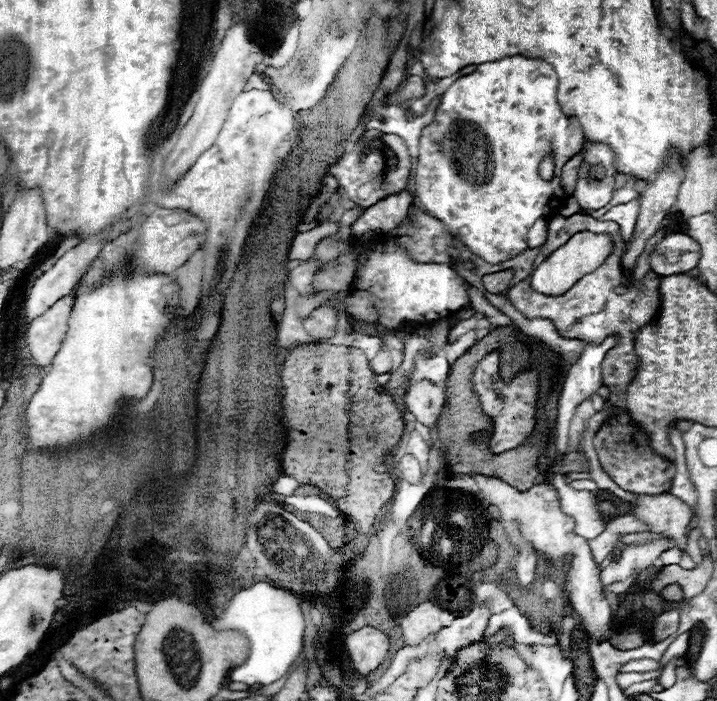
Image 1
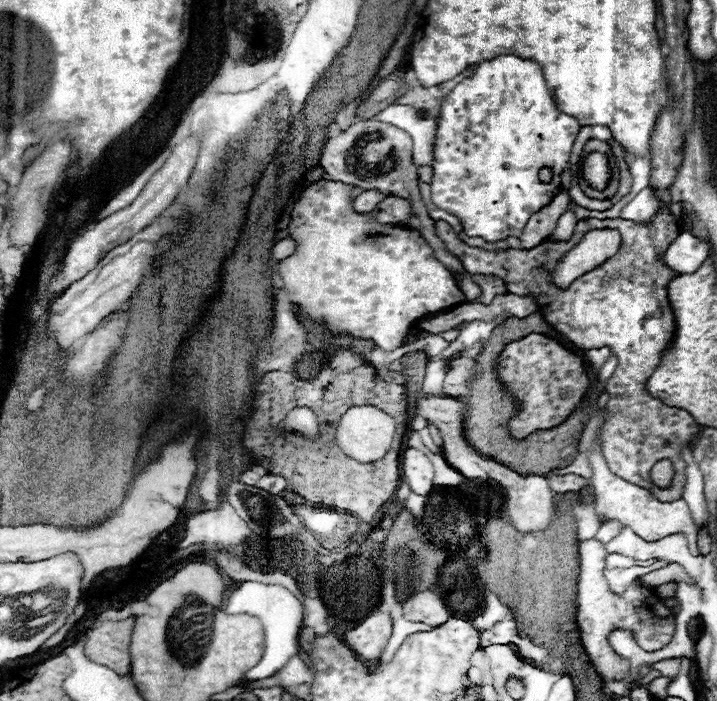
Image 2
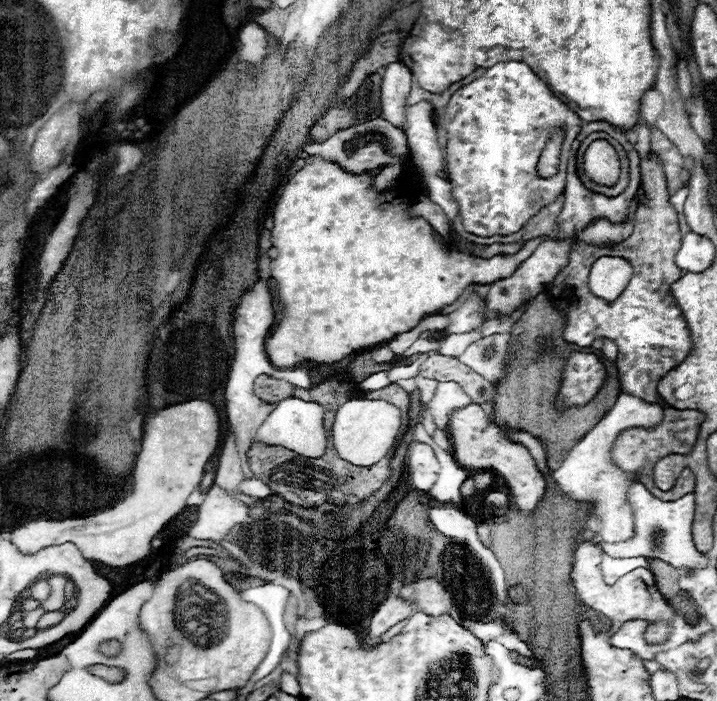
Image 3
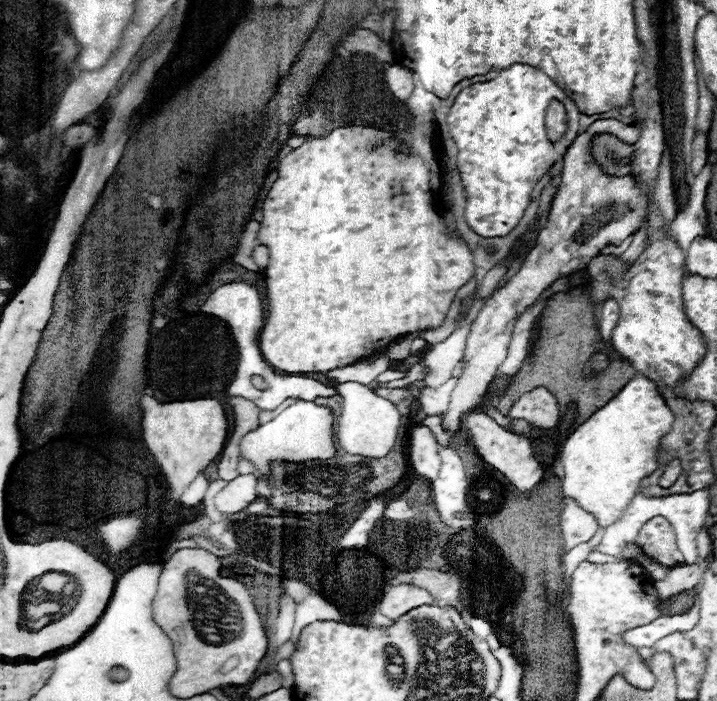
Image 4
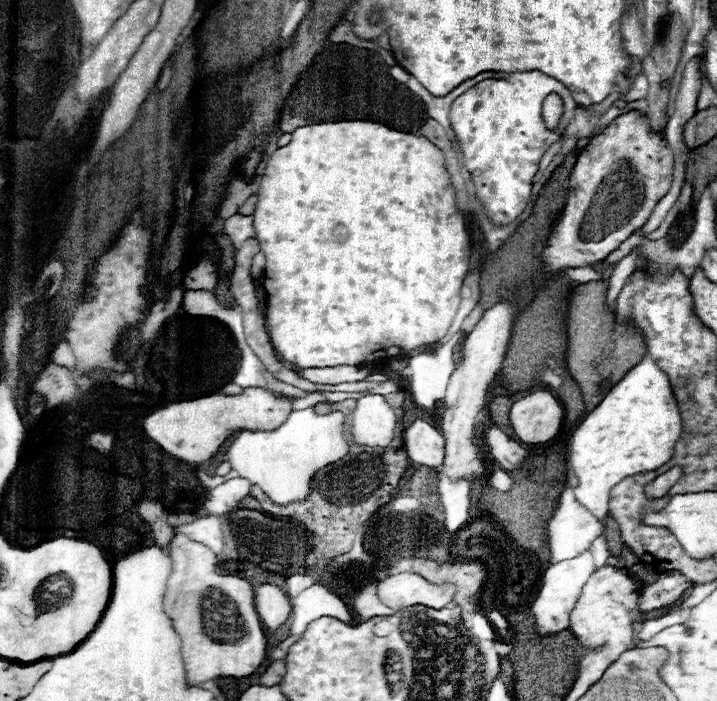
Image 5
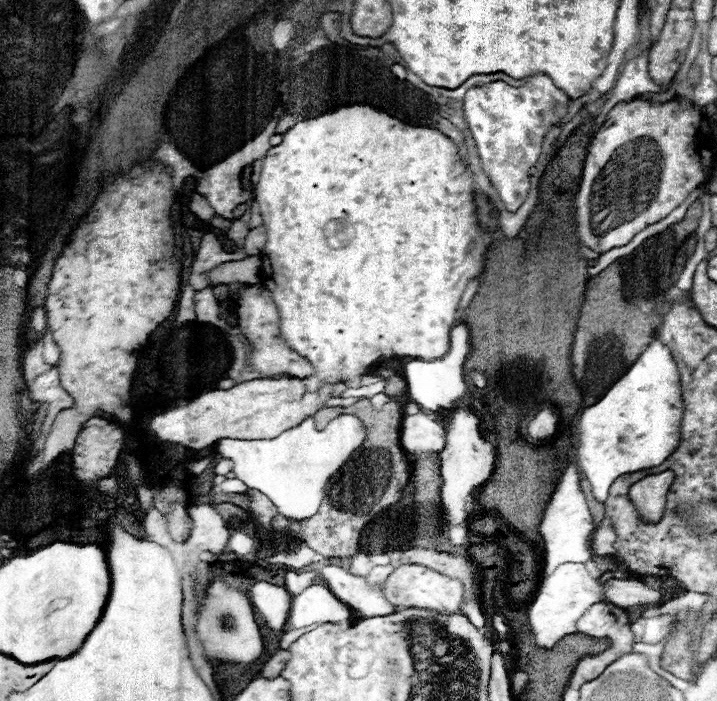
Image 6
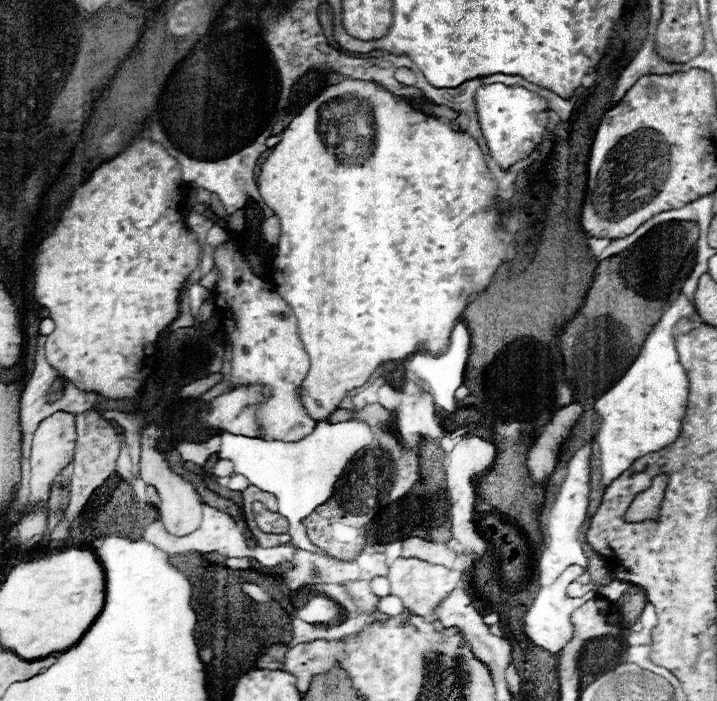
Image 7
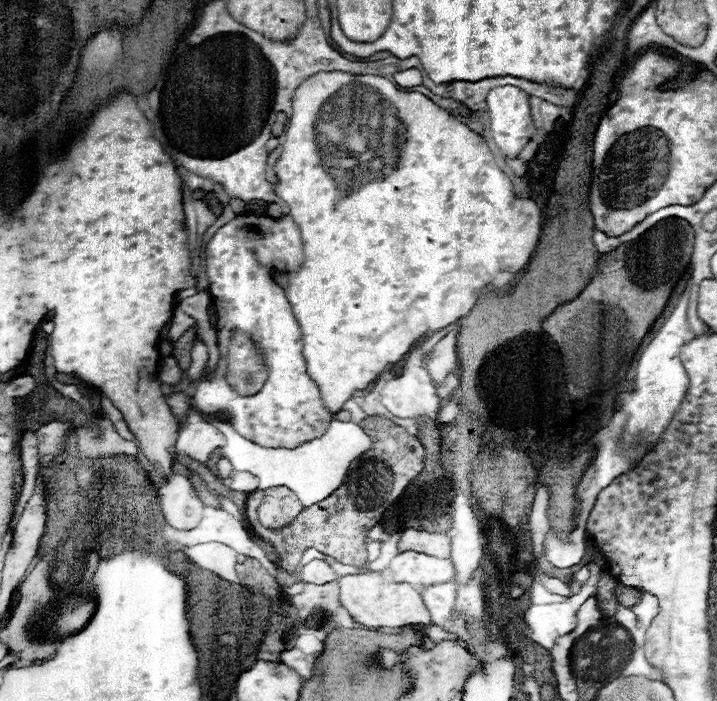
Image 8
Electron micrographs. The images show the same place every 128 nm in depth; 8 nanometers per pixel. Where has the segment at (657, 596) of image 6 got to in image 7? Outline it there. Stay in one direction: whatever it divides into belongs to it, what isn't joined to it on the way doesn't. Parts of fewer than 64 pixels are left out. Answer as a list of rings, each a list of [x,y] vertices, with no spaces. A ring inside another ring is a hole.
[[[612,580],[612,582],[606,584],[606,586],[592,586],[592,584],[590,584],[590,590],[592,590],[592,592],[602,594],[602,596],[606,596],[606,598],[612,600],[612,602],[620,600],[630,588],[632,588],[632,584],[630,584],[630,582],[624,582],[624,580]]]

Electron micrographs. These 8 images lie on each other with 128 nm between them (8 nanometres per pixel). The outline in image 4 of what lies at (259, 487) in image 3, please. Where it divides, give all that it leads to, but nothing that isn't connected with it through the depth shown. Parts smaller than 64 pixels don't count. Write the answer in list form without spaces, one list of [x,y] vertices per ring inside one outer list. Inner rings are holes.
[[[246,474],[238,476],[236,480],[230,480],[224,490],[216,496],[216,506],[220,512],[240,512],[250,502],[254,502],[256,496],[256,476]]]

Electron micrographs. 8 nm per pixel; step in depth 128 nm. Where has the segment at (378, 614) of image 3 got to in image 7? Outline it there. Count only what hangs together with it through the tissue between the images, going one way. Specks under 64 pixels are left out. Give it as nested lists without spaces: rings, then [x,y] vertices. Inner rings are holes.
[[[398,558],[388,570],[388,580],[392,586],[392,594],[402,598],[406,610],[420,616],[434,616],[440,602],[458,586],[458,582],[462,580],[462,574],[456,570],[448,570],[444,566],[428,564],[418,558]]]

